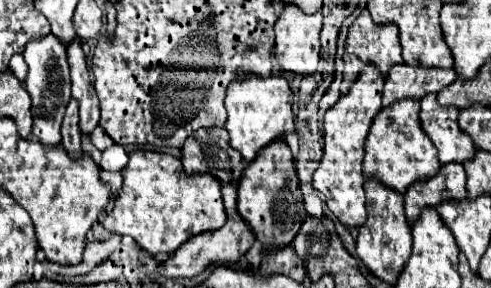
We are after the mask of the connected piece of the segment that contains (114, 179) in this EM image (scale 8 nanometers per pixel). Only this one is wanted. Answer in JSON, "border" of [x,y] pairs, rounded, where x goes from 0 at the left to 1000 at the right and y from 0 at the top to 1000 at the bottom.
{"border":[[[206,590],[202,618],[206,618],[206,632],[214,632],[214,639],[226,646],[230,674],[242,667],[242,653],[246,653],[246,604],[242,597],[214,597],[214,590]]]}

